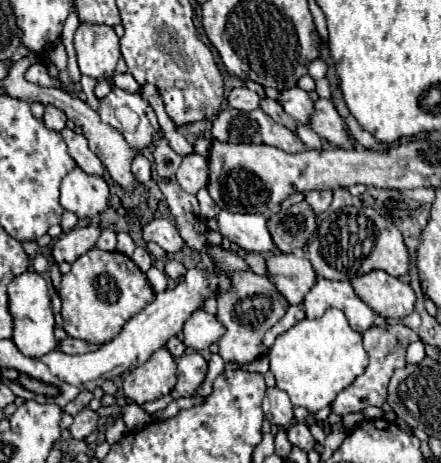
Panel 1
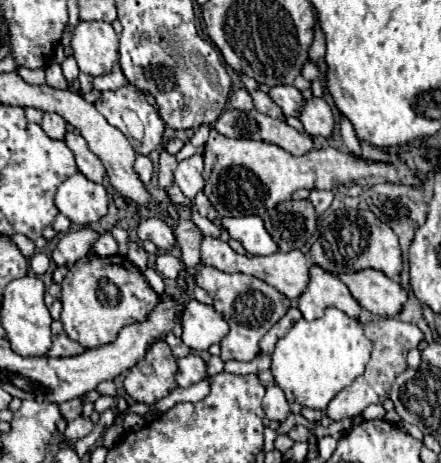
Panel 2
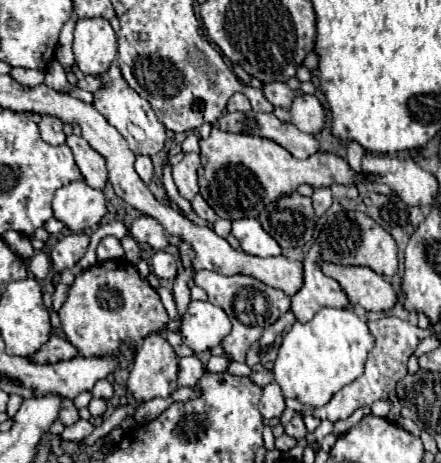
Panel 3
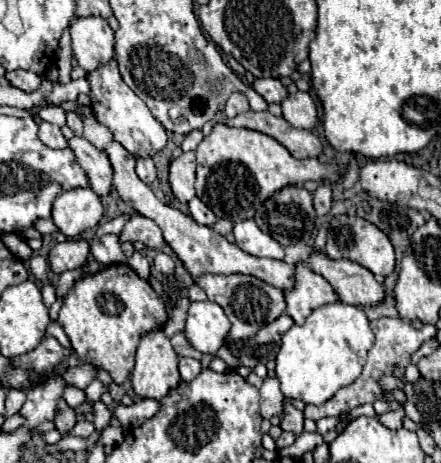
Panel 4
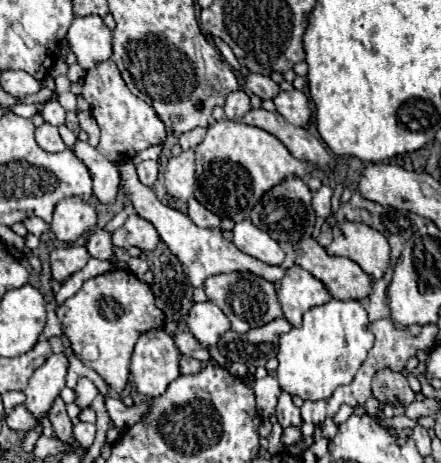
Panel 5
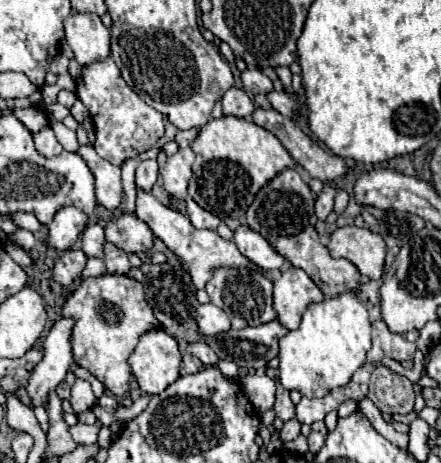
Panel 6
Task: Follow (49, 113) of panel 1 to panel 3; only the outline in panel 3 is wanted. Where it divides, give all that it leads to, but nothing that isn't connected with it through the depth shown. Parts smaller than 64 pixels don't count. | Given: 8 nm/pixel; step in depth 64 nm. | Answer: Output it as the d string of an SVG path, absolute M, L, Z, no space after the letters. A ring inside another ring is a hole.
M42 116L42 122L38 124L40 126L40 134L42 138L48 142L48 144L64 144L66 136L64 136L64 130L62 130L62 120L56 118L56 116Z

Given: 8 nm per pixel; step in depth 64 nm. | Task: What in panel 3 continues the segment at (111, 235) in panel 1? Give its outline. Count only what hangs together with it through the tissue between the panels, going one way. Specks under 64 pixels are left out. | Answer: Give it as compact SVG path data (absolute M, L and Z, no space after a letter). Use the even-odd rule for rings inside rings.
M106 236L100 240L98 244L98 260L104 262L104 260L112 260L112 258L124 258L124 250L122 250L122 244L118 238L114 236Z

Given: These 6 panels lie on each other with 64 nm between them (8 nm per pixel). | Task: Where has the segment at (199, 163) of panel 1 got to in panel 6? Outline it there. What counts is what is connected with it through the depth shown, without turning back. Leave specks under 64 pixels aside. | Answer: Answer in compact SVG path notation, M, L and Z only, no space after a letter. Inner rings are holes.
M180 148L174 156L168 158L162 178L164 188L174 198L186 198L188 182L192 178L192 164L194 164L194 152L190 148Z

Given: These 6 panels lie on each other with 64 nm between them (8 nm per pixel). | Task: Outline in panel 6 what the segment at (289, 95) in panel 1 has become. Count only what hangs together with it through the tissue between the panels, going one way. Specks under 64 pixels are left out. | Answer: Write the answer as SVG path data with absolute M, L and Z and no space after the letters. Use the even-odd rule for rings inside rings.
M246 70L246 72L242 72L242 82L244 82L244 88L250 94L268 94L268 92L274 90L272 80L260 70Z

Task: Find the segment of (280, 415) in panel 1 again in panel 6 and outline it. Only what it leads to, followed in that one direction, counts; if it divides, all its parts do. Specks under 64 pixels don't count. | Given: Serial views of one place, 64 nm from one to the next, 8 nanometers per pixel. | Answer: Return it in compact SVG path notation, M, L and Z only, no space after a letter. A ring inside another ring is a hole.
M248 374L248 376L240 378L240 384L258 412L264 412L274 406L274 400L276 400L274 398L274 394L276 394L276 380L274 378Z

